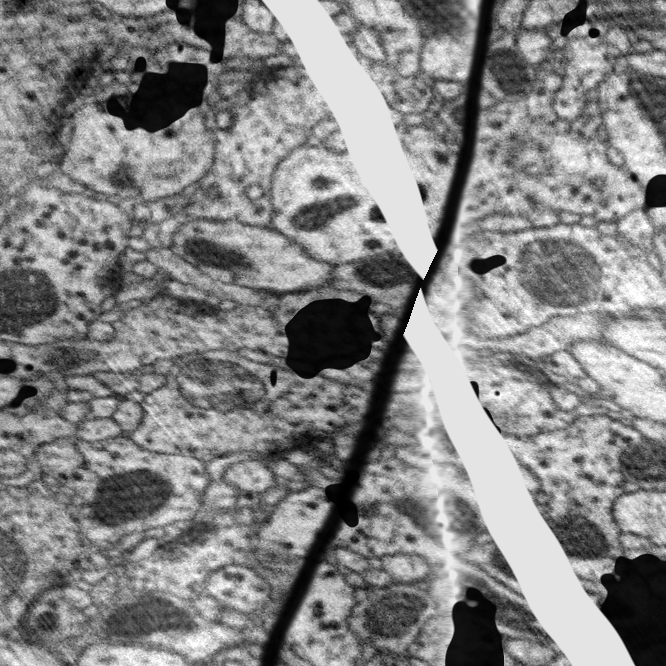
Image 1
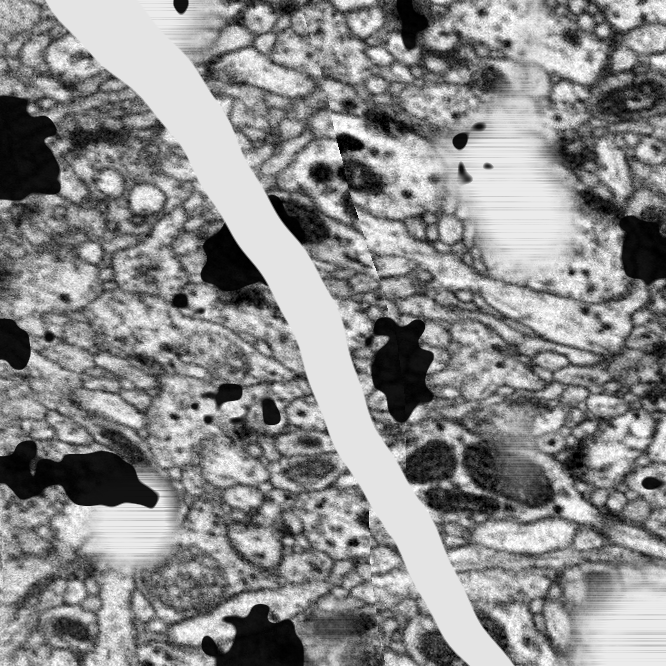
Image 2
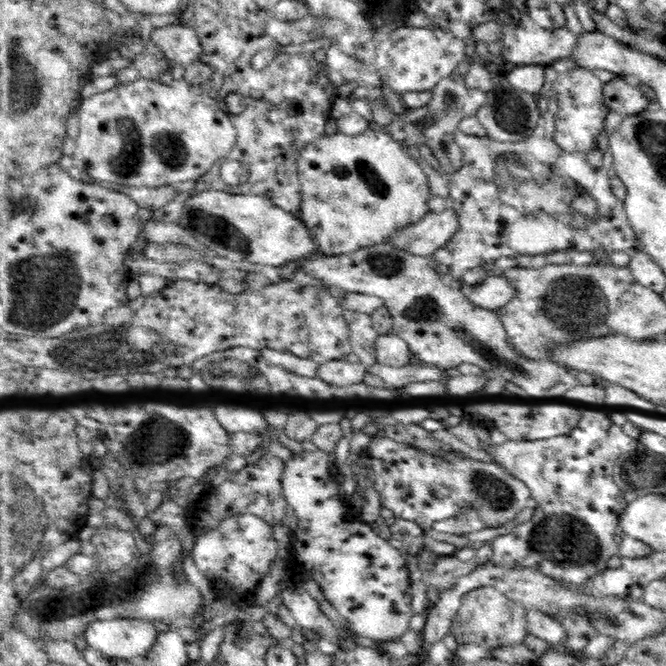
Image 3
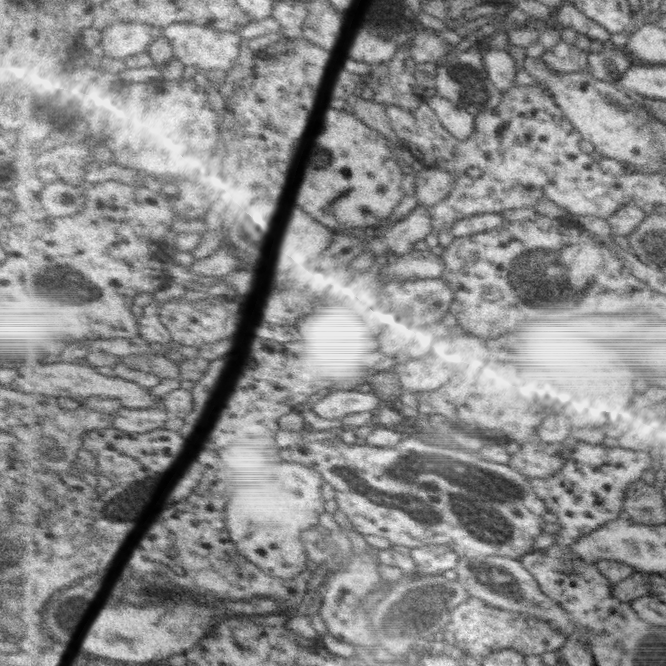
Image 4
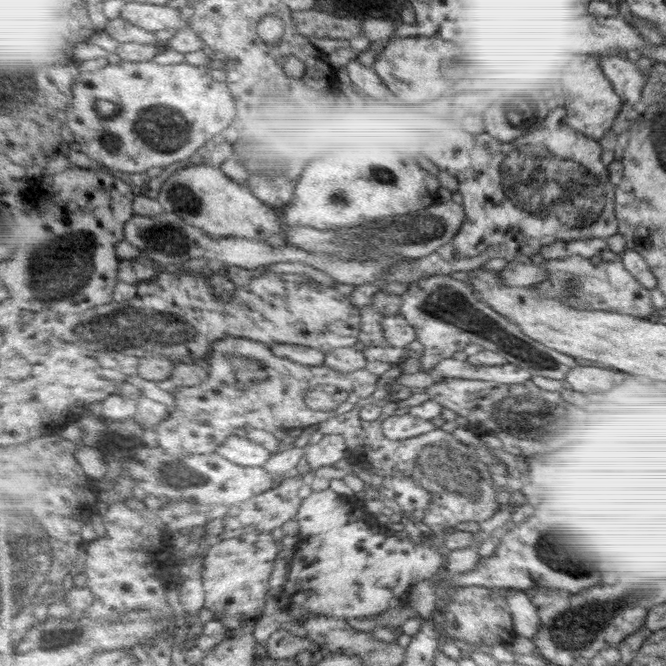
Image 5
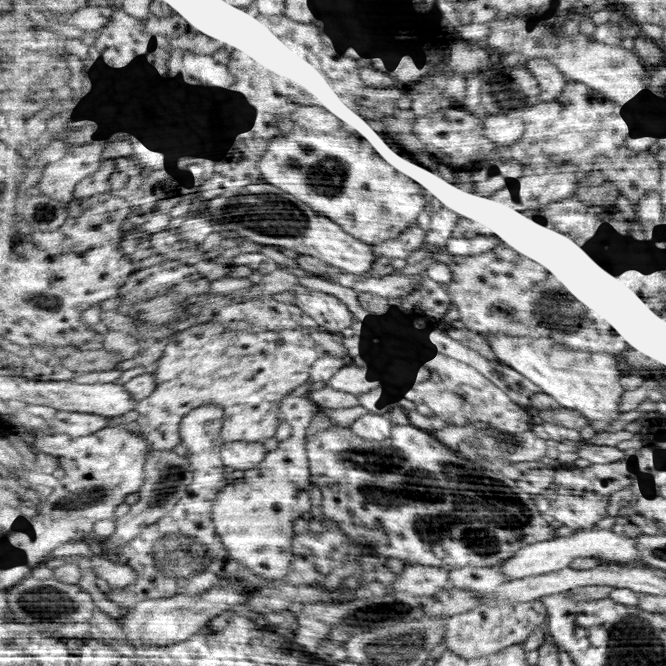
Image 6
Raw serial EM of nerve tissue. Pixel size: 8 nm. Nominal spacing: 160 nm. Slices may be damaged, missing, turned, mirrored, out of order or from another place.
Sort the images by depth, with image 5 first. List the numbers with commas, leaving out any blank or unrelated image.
5, 3, 1, 4, 6, 2

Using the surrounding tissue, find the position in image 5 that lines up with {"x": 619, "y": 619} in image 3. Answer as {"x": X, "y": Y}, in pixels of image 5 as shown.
{"x": 615, "y": 640}

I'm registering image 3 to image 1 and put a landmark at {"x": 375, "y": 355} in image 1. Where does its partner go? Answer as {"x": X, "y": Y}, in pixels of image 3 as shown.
{"x": 365, "y": 349}

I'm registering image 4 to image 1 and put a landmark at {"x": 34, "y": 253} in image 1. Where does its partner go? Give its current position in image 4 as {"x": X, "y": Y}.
{"x": 74, "y": 241}

